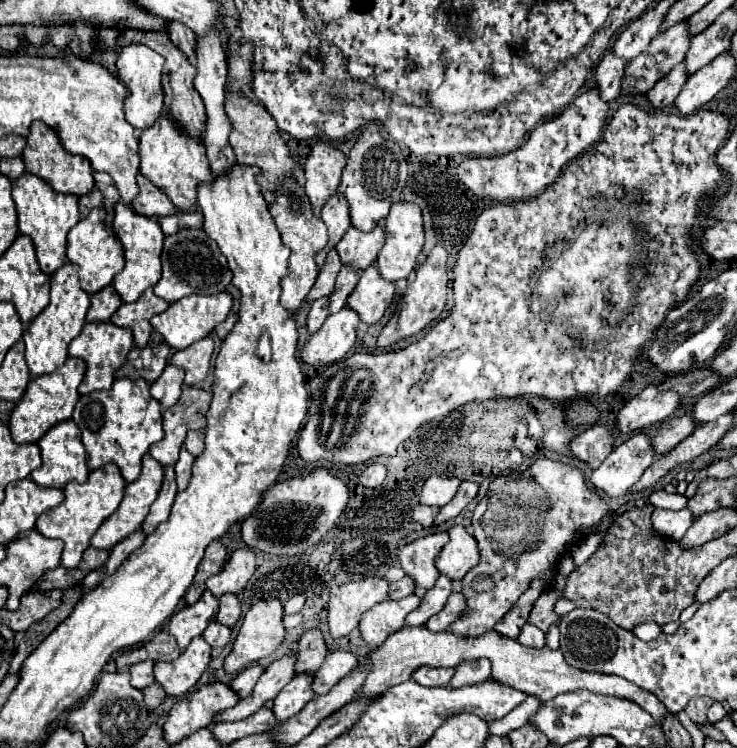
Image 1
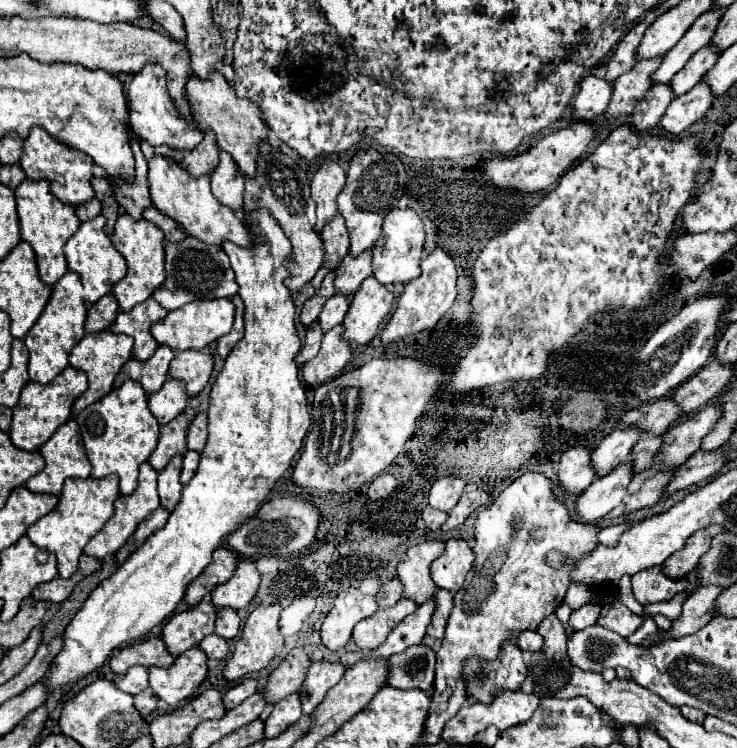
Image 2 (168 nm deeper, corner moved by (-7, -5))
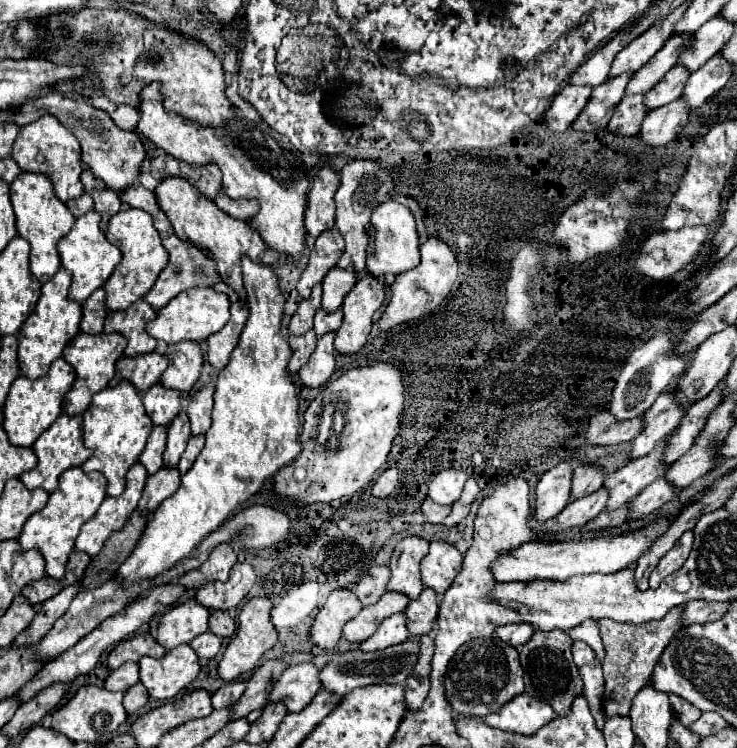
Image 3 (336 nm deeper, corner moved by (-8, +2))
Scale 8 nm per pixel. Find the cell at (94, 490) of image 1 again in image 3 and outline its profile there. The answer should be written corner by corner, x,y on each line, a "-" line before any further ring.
80,467
68,469
62,473
58,489
50,493
50,499
42,511
36,511
26,523
18,537
22,549
38,547
46,557
46,573
54,579
62,579
66,573
66,561
70,551
74,551
74,541
80,533
80,527
90,521
100,503
106,499
106,477
102,473
84,473

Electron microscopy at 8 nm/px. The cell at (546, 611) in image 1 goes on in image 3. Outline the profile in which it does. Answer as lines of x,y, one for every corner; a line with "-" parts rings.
552,629
550,633
534,633
534,637
520,651
526,693
534,697
542,697
542,701
550,703
556,715
562,715
562,717
570,711
574,697
582,693
582,679
578,675
578,667
572,661
570,645
572,645
572,639
564,631

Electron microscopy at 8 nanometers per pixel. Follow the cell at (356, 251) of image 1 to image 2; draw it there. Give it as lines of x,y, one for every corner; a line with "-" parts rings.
365,250
361,256
353,258
353,256
345,256
339,264
339,268
335,270
335,294
343,294
343,296
353,296
359,286
363,284
365,278
371,276
371,268
369,268
369,260
371,260
371,250

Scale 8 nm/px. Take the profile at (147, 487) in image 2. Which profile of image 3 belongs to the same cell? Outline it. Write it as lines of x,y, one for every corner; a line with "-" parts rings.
142,463
134,465
128,475
126,475
126,491
120,497
106,497
104,503
100,505
98,513
82,527
78,539
76,539
76,549
88,553
90,557
94,557
102,545
106,543
106,539
114,533
120,531
130,515
134,513
142,491
146,487
146,479
148,479
148,471

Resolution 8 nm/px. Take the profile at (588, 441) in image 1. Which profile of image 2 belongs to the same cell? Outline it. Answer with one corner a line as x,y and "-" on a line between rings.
571,448
561,456
557,478
565,492
579,496
593,480
593,468
589,468
589,452
587,448

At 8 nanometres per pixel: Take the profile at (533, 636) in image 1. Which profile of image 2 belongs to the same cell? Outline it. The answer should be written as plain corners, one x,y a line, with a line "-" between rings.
521,632
519,638
517,638
517,646
523,650
523,652
539,652
541,646
543,646
543,638
539,632

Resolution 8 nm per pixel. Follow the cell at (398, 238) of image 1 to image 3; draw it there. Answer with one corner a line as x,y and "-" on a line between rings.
386,201
384,205
378,205
372,213
372,227
374,227
374,239
372,239
372,251
366,259
366,267
374,277
384,277
388,273
404,273
418,265
420,253
418,253
418,231
412,211
398,203
398,201

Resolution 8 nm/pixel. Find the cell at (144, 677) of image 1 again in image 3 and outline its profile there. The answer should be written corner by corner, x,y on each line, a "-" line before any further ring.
124,663
118,669
114,669
110,673
110,677
106,679
106,689
108,691
128,691
132,685
136,685
140,681
140,673
138,673
138,663

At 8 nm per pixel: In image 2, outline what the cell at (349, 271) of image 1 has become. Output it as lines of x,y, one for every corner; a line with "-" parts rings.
331,296
325,302
325,306
319,314
319,326
321,326
323,334
329,332
333,326
343,322
343,318
347,314
347,306
349,306
349,300
345,296

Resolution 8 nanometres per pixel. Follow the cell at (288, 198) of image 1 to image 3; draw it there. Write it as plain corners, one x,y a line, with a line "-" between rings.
150,83
140,93
140,121
138,131
150,139
156,147
164,149
168,155
182,159
190,165
206,165
216,163
224,175
222,185
228,197
232,199
248,199
258,201
260,211
248,221
264,239
264,243
294,259
300,261
306,249
306,227
304,227
304,213
308,207
308,191
312,179
308,169
302,161
302,155
286,137
278,131
270,129
266,121
248,121
248,119
234,119
224,129
202,127
190,119
184,119
176,113
168,113
162,107
162,93
158,83

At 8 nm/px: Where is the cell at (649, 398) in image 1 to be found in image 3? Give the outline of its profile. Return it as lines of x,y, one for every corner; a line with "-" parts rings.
576,465
570,499
578,499
594,493
596,489
602,487
604,477
606,477
606,471
602,471
602,465

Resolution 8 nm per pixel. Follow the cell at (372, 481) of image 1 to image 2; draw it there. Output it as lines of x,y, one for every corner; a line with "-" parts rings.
381,474
381,476
377,476
377,478
369,484
367,496
369,496
371,500
383,500
383,498
387,498
387,496
395,490
395,486
397,486
397,482
395,482
395,478
393,478
391,474

